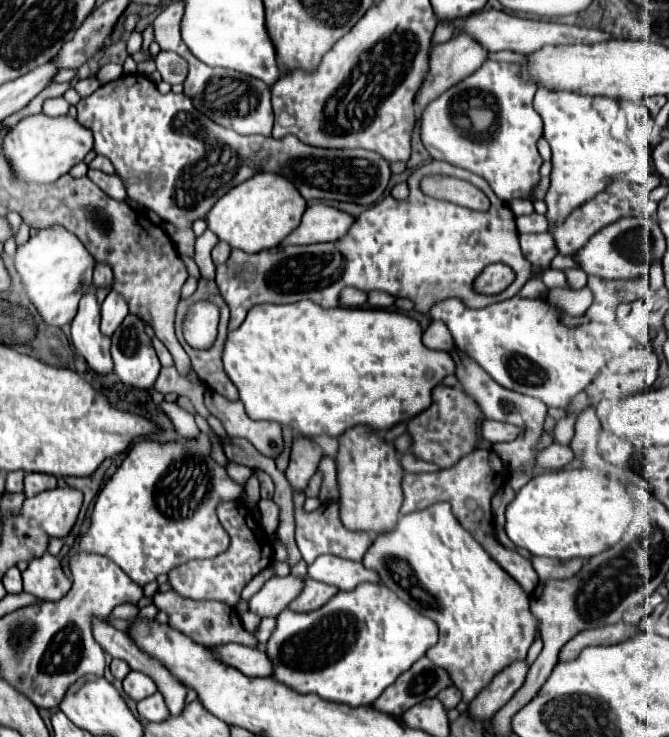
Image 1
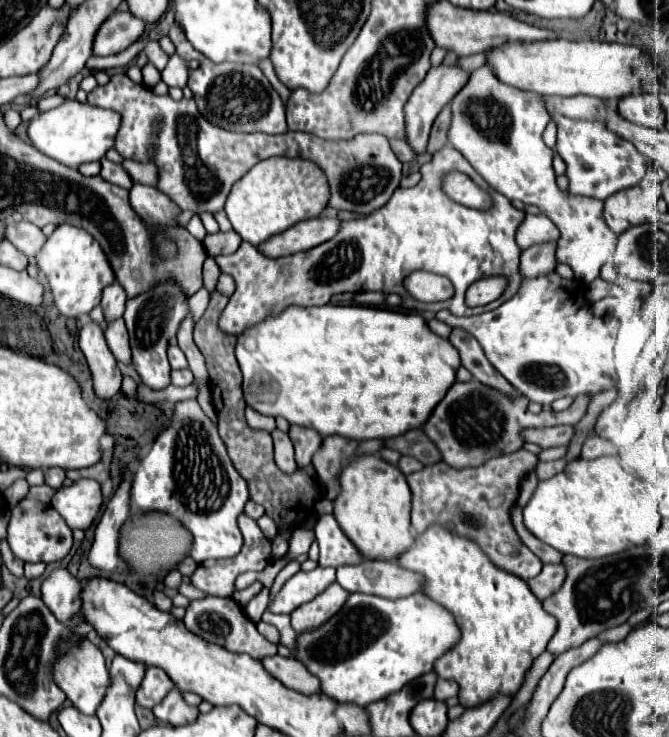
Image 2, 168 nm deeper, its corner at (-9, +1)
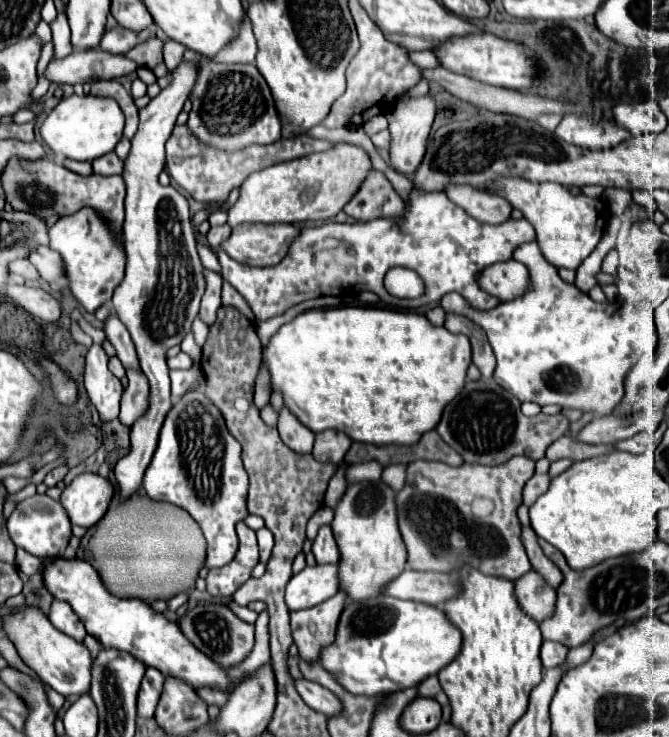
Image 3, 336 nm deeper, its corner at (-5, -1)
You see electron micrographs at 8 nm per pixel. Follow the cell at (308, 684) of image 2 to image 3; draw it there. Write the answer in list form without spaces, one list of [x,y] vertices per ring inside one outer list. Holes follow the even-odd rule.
[[[296,680],[296,690],[316,712],[322,712],[324,716],[336,716],[336,712],[340,712],[340,700],[336,700],[336,694],[328,692],[328,688],[310,680]]]

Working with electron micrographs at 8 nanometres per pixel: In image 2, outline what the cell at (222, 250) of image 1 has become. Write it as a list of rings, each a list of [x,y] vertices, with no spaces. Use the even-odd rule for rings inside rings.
[[[230,230],[230,232],[216,232],[216,234],[208,234],[204,238],[204,248],[208,252],[208,256],[220,256],[220,254],[234,254],[240,246],[242,238]]]

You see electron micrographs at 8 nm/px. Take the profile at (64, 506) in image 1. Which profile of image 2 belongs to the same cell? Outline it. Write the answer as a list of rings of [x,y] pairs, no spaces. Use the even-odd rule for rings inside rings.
[[[82,478],[72,486],[56,490],[50,506],[68,522],[72,530],[86,530],[96,518],[102,504],[100,484],[96,480]]]

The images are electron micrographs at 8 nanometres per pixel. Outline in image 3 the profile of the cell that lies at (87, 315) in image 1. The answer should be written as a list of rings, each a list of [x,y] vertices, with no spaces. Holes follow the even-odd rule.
[[[92,344],[86,354],[84,384],[90,402],[96,406],[100,420],[110,422],[118,416],[118,402],[122,396],[122,382],[108,370],[108,356],[100,344]]]

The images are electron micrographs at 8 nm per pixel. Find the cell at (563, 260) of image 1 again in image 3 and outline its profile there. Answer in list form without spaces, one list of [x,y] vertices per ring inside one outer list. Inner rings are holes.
[[[508,176],[498,178],[494,184],[490,184],[490,192],[504,196],[508,202],[512,202],[514,208],[524,214],[524,218],[536,230],[536,242],[540,244],[540,250],[544,250],[544,258],[556,268],[576,270],[596,248],[606,226],[602,200],[594,200],[584,194],[572,196],[570,190],[560,184],[536,184],[524,178]]]

